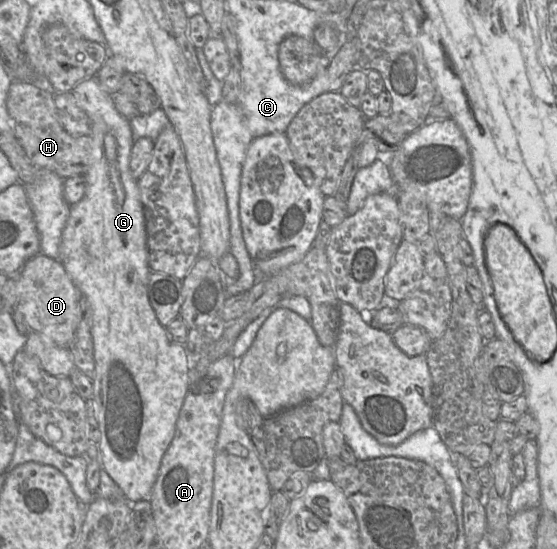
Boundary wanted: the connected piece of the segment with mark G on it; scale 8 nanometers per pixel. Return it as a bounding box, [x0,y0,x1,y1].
[58,77,191,503]

